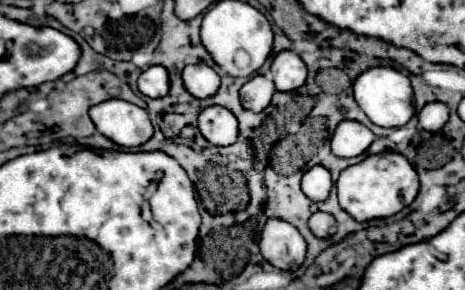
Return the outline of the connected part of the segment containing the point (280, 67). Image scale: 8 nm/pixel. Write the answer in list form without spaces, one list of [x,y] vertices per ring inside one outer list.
[[[284,49],[278,55],[274,55],[270,75],[272,75],[272,81],[278,91],[292,91],[292,89],[298,89],[300,85],[304,85],[306,65],[298,53]]]

